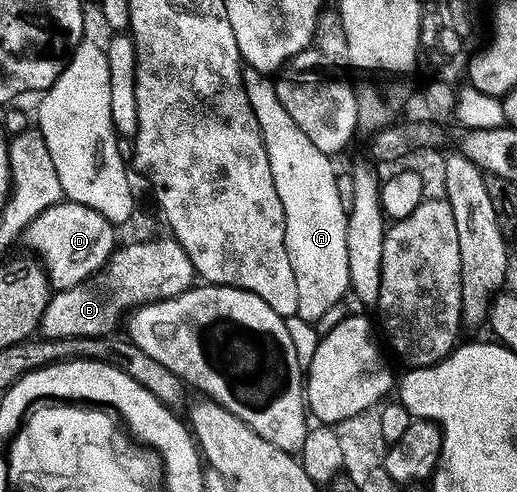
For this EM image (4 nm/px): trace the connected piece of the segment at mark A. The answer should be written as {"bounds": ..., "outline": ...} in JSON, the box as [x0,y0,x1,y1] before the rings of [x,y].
{"bounds":[243,71,351,322],"outline":[[[244,71],[243,81],[257,114],[261,134],[265,138],[265,150],[269,154],[269,166],[273,166],[273,182],[277,182],[277,194],[281,194],[281,206],[285,206],[287,223],[287,253],[293,262],[293,274],[297,278],[297,291],[301,297],[299,315],[312,322],[320,322],[351,292],[349,278],[349,242],[347,241],[348,205],[345,203],[345,192],[339,189],[339,176],[335,173],[336,161],[326,156],[309,142],[304,131],[293,122],[285,107],[278,98],[276,85],[264,73]]]}

